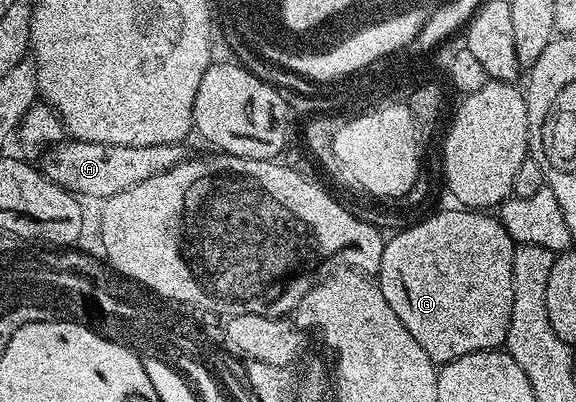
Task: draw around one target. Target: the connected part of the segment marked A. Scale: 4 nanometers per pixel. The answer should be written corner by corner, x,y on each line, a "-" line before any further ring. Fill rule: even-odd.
70,138
68,141
52,144
44,152
46,155
43,174
52,183
57,183
58,186
73,192
78,197
86,195
89,199
104,201
115,193
123,193
123,189
131,189
139,185
139,181
147,181
147,177
155,177
155,173
163,173
179,165
187,157
185,146
184,142
179,142
128,147
106,143
85,143
81,139

